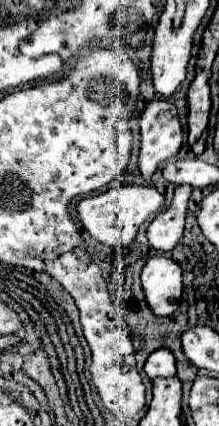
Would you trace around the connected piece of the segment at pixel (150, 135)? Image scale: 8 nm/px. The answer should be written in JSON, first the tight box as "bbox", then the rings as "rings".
{"bbox":[140,101,184,181],"rings":[[[150,101],[142,111],[140,119],[140,173],[148,181],[152,179],[158,165],[182,149],[184,131],[178,117],[178,109],[166,101]]]}

